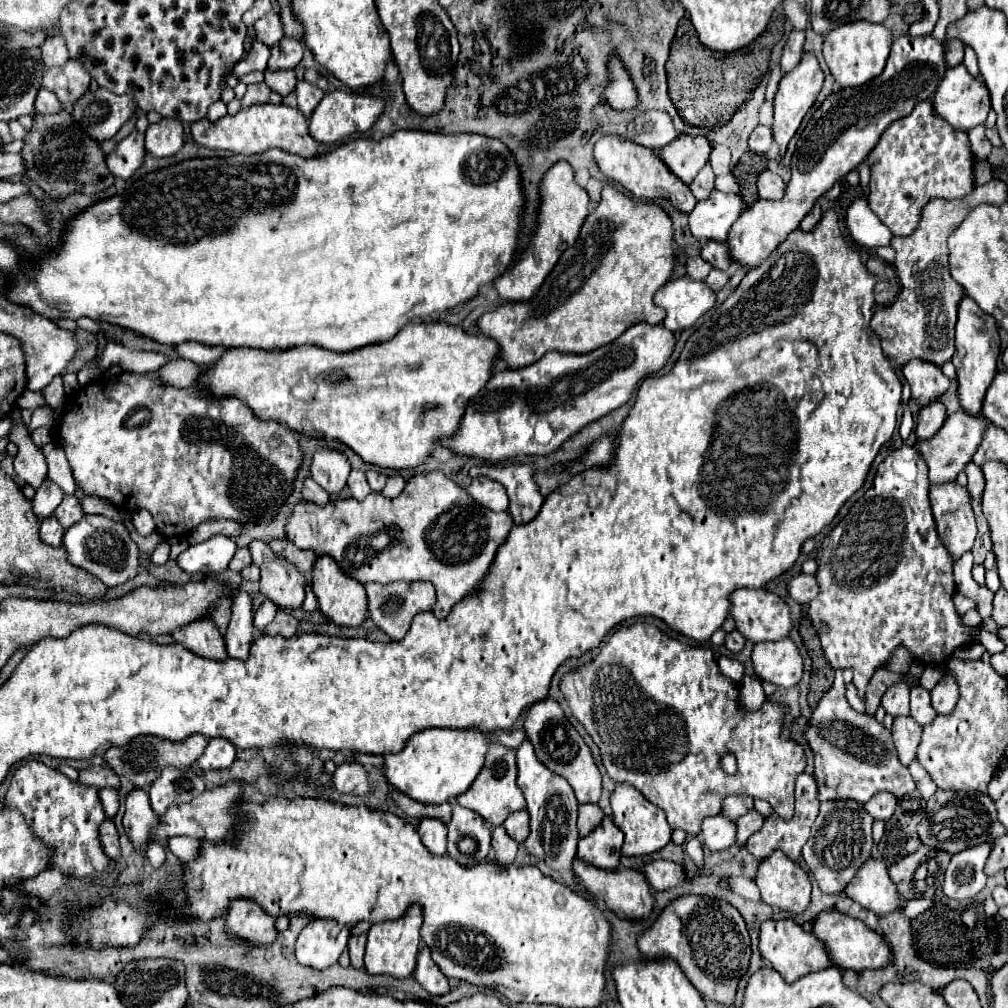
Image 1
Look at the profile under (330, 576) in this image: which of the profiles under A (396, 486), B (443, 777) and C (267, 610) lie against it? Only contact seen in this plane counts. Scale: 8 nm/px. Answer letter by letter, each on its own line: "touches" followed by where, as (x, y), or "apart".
A: apart
B: apart
C: apart

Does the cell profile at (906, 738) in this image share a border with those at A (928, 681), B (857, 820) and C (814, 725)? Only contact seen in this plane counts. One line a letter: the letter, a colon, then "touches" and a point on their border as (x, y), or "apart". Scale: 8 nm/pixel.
A: apart
B: apart
C: touches (895, 749)

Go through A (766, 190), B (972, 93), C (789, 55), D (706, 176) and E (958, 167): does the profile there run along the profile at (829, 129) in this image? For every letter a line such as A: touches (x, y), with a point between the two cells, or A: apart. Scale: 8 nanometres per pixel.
A: touches (775, 199)
B: touches (938, 83)
C: apart
D: apart
E: touches (893, 122)

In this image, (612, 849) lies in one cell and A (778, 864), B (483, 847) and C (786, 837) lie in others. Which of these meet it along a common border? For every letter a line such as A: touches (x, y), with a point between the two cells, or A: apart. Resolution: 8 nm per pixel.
A: apart
B: apart
C: apart

